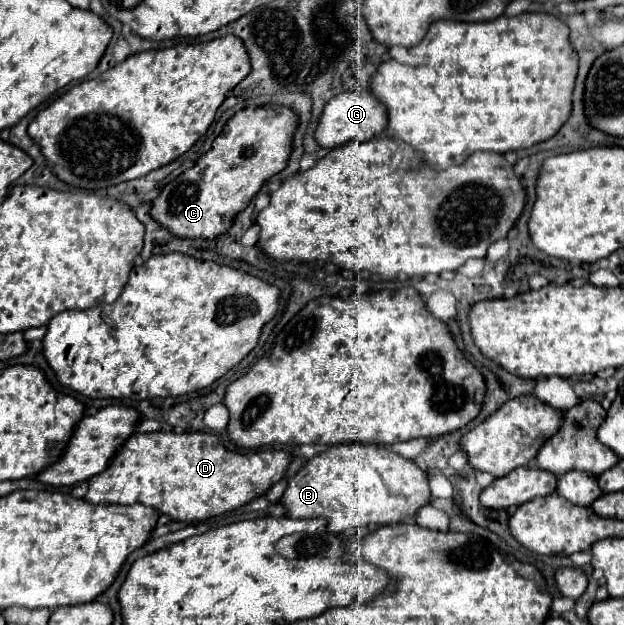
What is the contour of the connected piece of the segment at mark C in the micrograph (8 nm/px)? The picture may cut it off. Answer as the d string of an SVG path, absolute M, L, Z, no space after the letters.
M248 107L244 111L238 111L224 125L224 129L228 131L222 131L214 139L212 149L204 153L202 159L198 159L192 169L184 171L180 177L164 185L160 195L154 199L150 215L160 227L168 229L172 235L186 237L186 239L216 239L224 235L230 229L238 211L244 211L252 201L252 197L260 191L260 187L272 175L280 173L286 167L292 151L292 133L296 129L296 115L286 107L278 107L278 111L272 107L256 107L256 109Z

